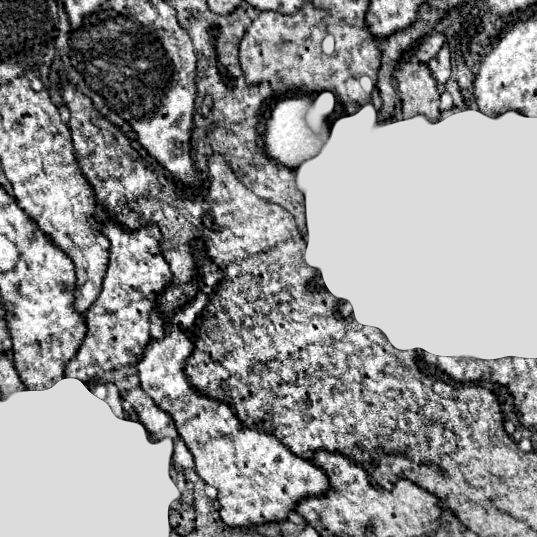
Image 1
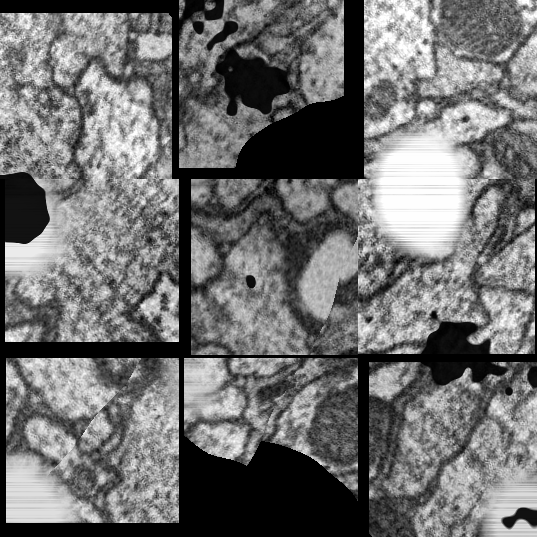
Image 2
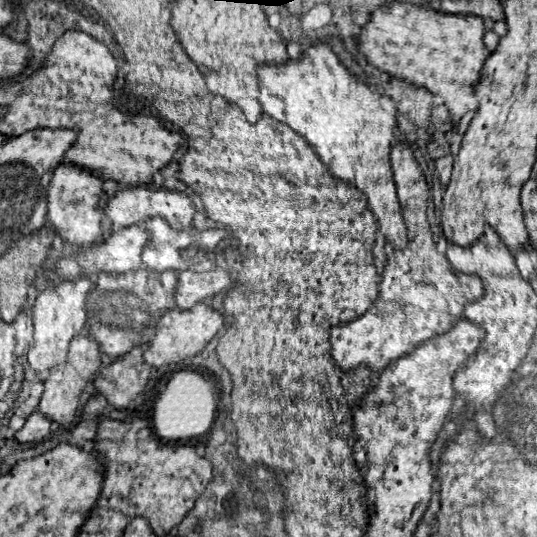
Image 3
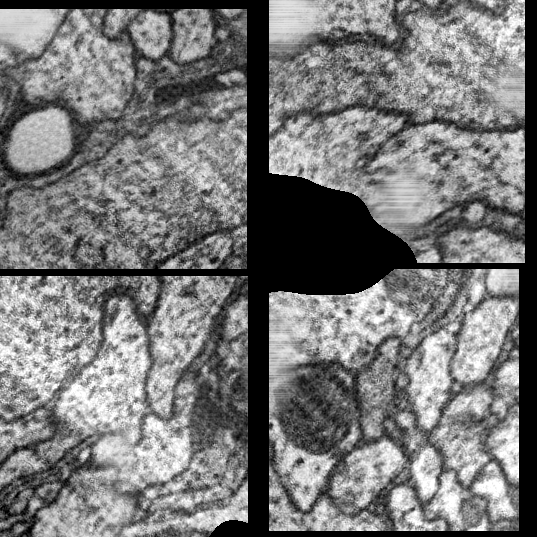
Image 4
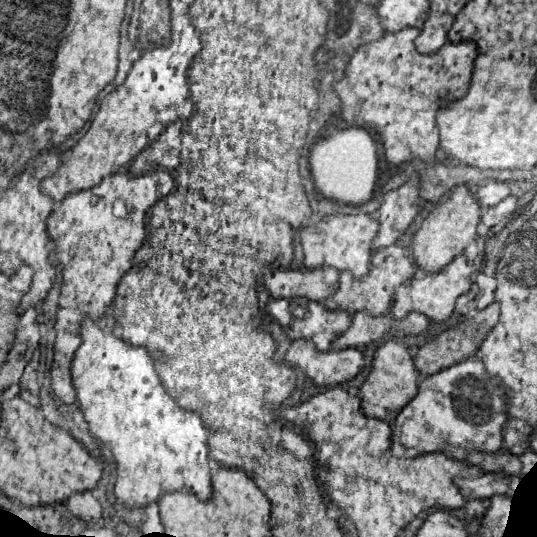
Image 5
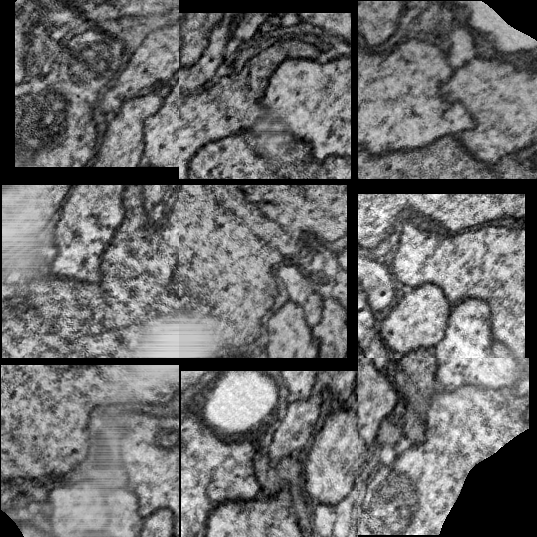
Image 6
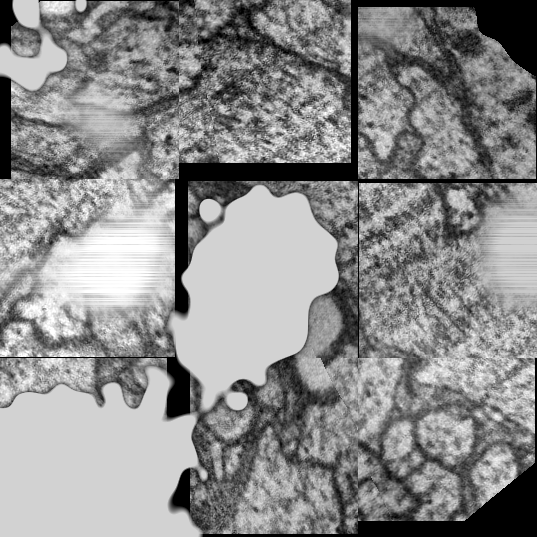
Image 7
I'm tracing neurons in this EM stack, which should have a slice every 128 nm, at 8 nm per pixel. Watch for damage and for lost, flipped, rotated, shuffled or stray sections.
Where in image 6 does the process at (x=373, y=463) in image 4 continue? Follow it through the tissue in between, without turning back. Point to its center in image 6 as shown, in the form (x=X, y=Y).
(x=420, y=317)

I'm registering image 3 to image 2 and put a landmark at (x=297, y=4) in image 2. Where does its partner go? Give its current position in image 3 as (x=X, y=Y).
(x=534, y=320)

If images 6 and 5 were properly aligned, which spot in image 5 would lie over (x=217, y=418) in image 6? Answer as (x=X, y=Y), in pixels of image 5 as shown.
(x=343, y=138)

